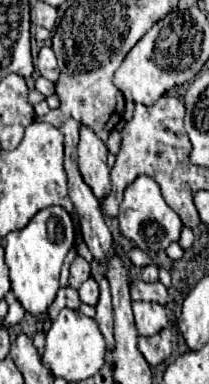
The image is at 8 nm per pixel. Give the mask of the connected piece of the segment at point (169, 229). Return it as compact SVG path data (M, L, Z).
M139 176L137 180L133 180L127 186L117 220L119 220L121 234L127 240L131 240L137 248L141 248L143 252L149 252L149 254L165 250L171 242L177 242L181 228L183 228L179 216L163 200L159 184L149 176Z

